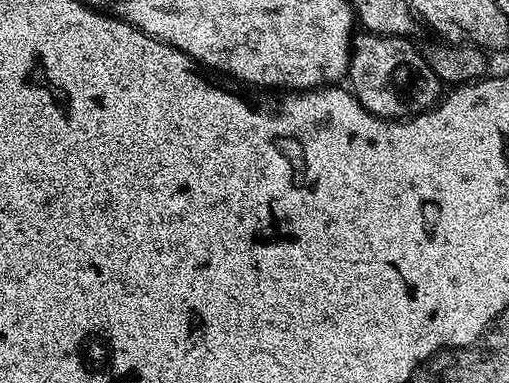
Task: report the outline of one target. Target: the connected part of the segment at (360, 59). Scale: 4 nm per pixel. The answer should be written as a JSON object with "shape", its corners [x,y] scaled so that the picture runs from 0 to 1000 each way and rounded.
{"shape":[[[709,84],[705,94],[692,110],[692,159],[684,170],[682,209],[692,211],[688,219],[690,240],[697,243],[699,256],[711,269],[711,279],[719,279],[719,290],[727,290],[737,305],[752,305],[756,311],[792,311],[804,300],[819,295],[835,295],[839,285],[849,282],[868,251],[868,214],[861,206],[861,196],[853,196],[853,185],[845,185],[845,164],[837,164],[831,136],[823,125],[809,120],[811,110],[800,97],[747,97],[743,89]]]}

